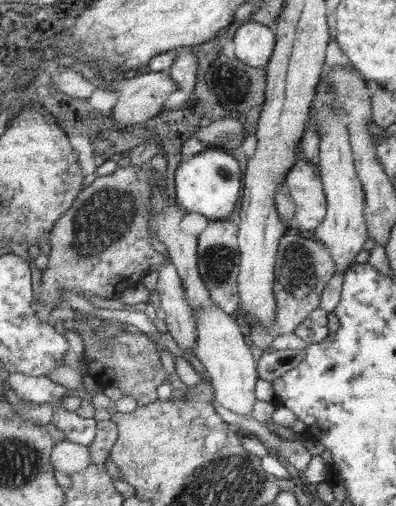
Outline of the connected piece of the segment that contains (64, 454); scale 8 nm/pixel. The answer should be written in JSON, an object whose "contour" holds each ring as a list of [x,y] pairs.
{"contour":[[[64,439],[54,447],[51,456],[54,468],[70,476],[92,464],[92,454],[87,446]]]}

